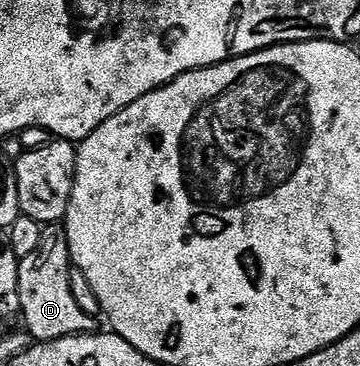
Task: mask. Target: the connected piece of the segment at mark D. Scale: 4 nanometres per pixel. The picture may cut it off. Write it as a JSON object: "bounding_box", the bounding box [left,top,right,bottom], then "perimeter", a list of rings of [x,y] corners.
{"bounding_box":[17,223,96,342],"perimeter":[[[59,223],[44,225],[36,249],[19,258],[17,291],[19,313],[23,317],[22,328],[36,342],[56,341],[96,332],[96,318],[85,315],[85,311],[81,311],[77,304],[77,299],[73,299],[73,290],[69,287],[72,268],[67,230]]]}

